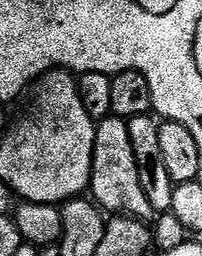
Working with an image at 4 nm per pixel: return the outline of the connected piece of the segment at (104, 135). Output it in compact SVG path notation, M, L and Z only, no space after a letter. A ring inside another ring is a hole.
M112 115L96 122L95 151L93 152L93 175L91 178L91 197L106 214L122 217L135 217L138 221L148 222L154 216L151 203L147 203L147 194L143 192L143 183L139 183L139 167L135 167L135 151L131 151L129 122L124 117Z

